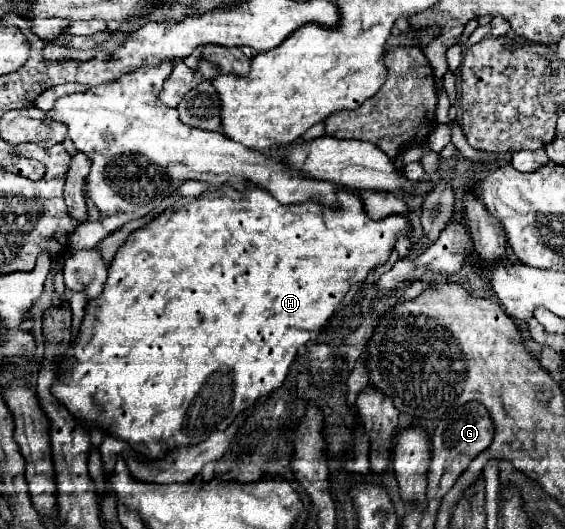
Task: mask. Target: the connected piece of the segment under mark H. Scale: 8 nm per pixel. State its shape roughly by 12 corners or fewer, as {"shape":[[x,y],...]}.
{"shape":[[222,185],[116,251],[51,393],[158,459],[278,389],[406,215]]}

